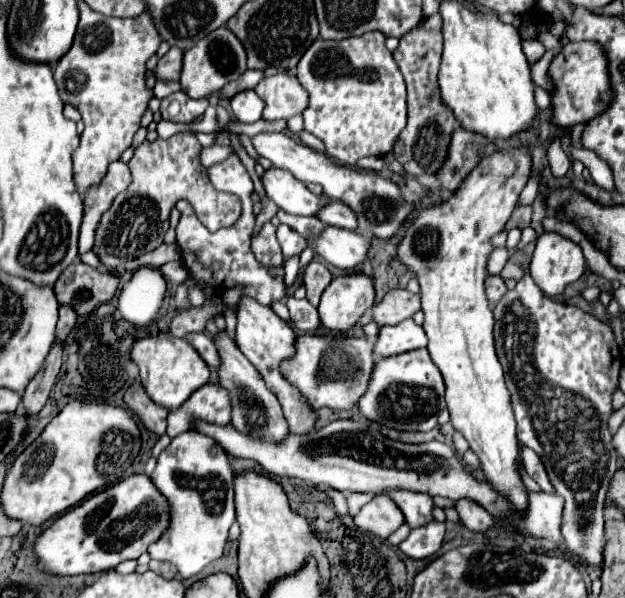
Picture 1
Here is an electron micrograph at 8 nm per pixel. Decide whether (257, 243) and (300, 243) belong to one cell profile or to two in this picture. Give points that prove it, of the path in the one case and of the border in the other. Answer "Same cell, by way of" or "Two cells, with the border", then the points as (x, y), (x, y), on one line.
Two cells, with the border (277, 227), (277, 239), (280, 243), (280, 246), (282, 247), (282, 252), (284, 253), (286, 259)

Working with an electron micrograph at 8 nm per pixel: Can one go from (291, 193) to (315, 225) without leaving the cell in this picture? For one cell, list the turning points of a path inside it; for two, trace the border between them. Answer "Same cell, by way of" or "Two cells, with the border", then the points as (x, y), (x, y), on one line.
Two cells, with the border (279, 209), (284, 210), (284, 212), (289, 212), (290, 214), (295, 214), (298, 216), (318, 218)

